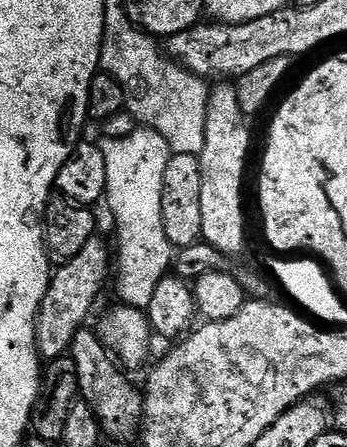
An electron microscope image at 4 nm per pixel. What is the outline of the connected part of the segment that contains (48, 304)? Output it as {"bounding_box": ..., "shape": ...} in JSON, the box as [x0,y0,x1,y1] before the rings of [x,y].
{"bounding_box":[35,237,113,360],"shape":[[[102,237],[90,239],[65,266],[58,268],[51,276],[51,287],[41,301],[39,316],[35,322],[35,340],[40,356],[44,360],[62,359],[70,352],[73,337],[84,330],[87,318],[107,283],[107,274],[113,271],[113,251],[107,248]]]}

